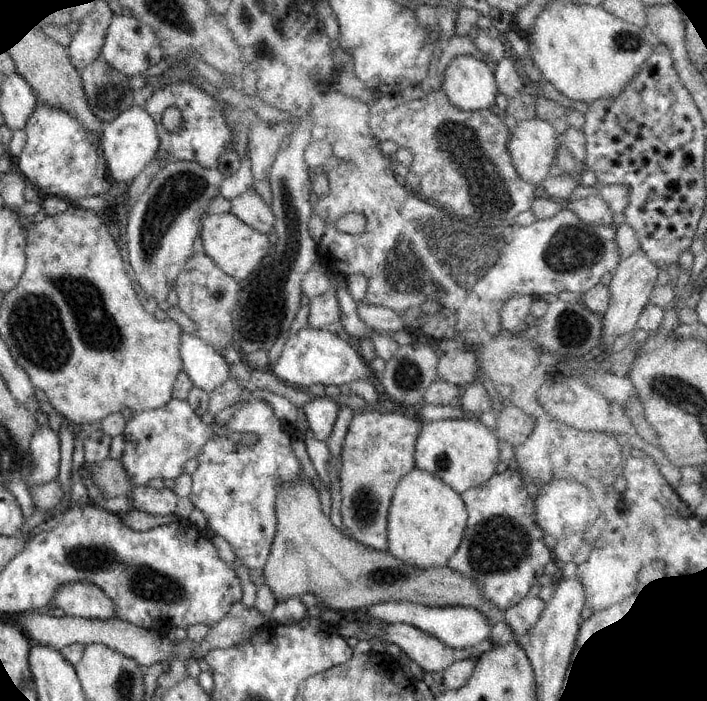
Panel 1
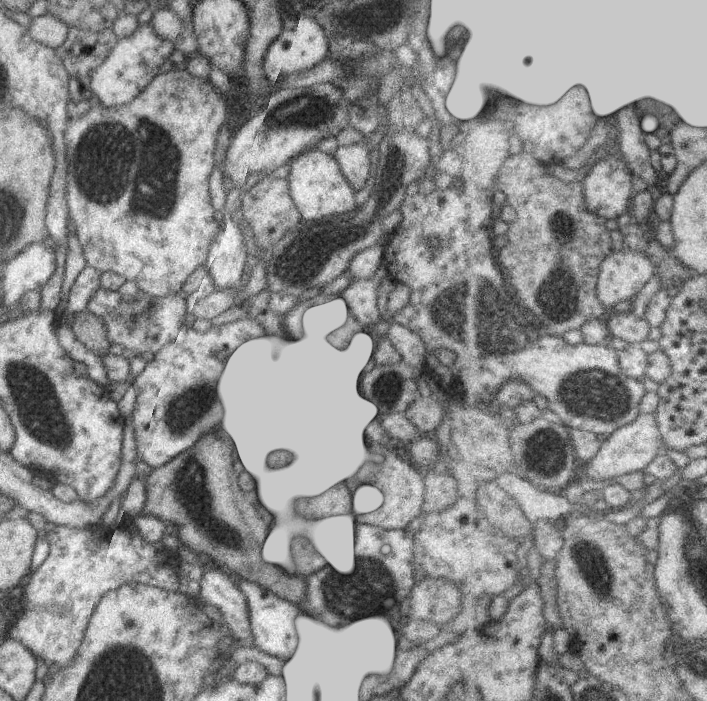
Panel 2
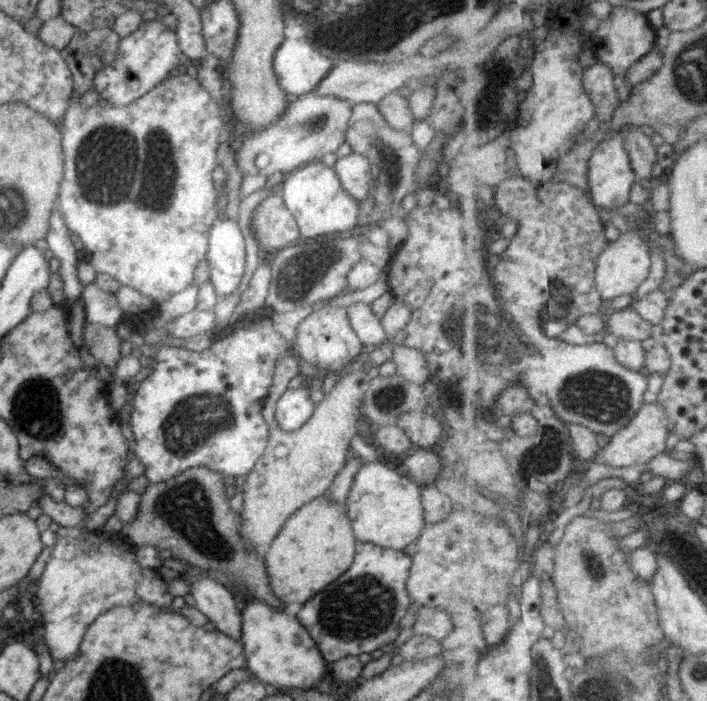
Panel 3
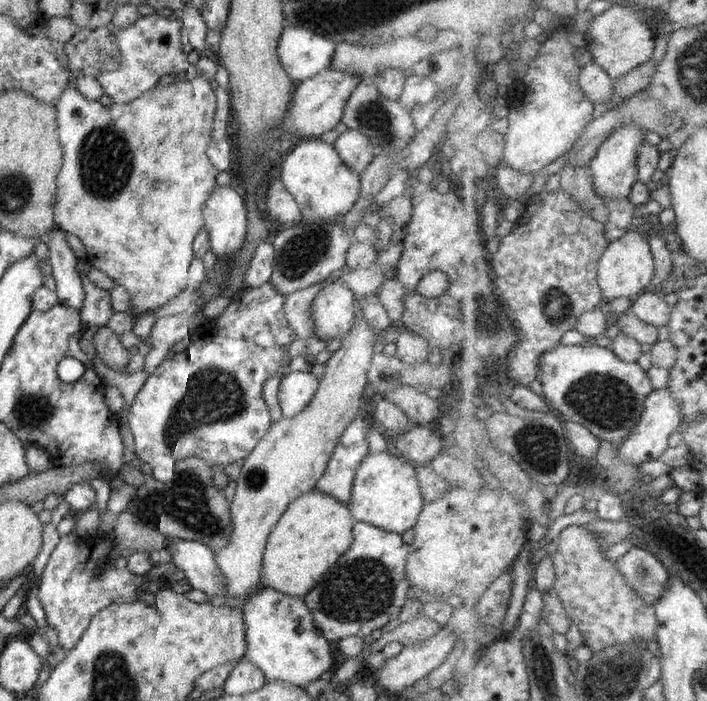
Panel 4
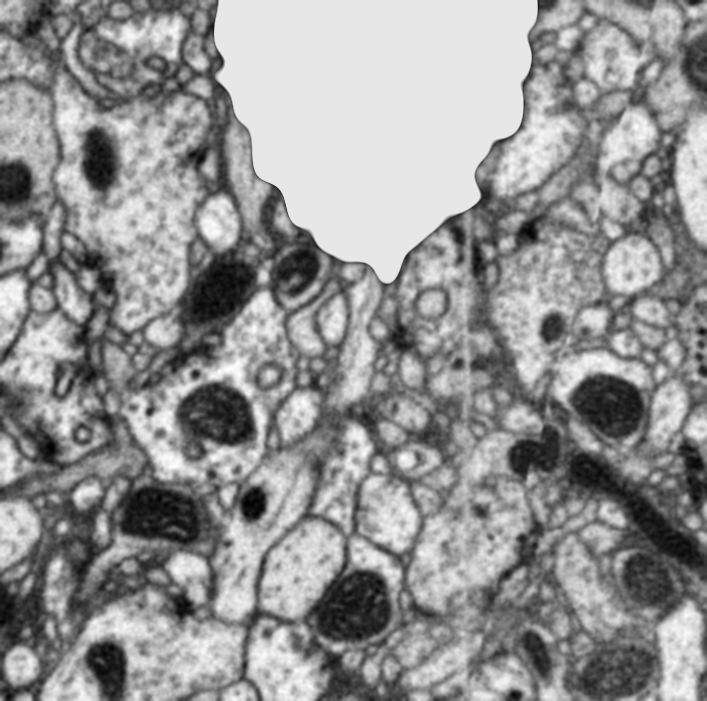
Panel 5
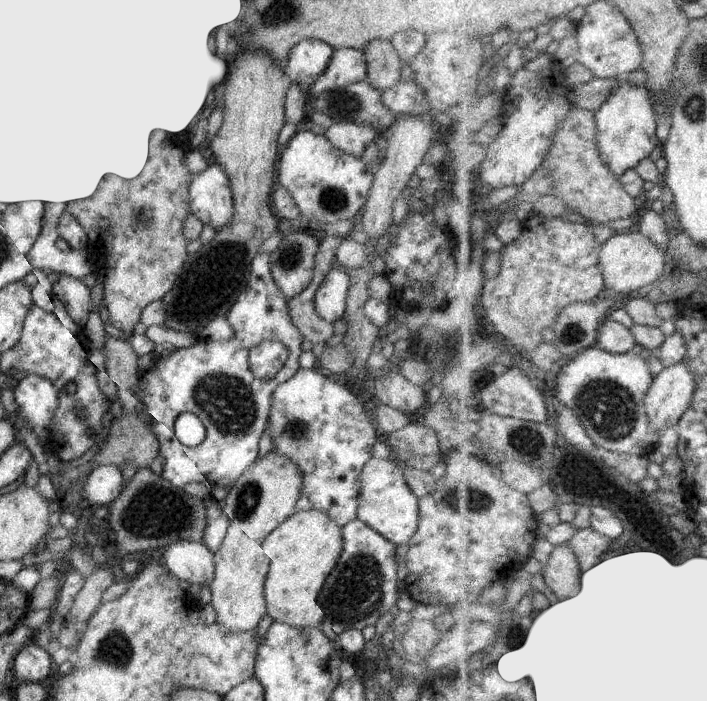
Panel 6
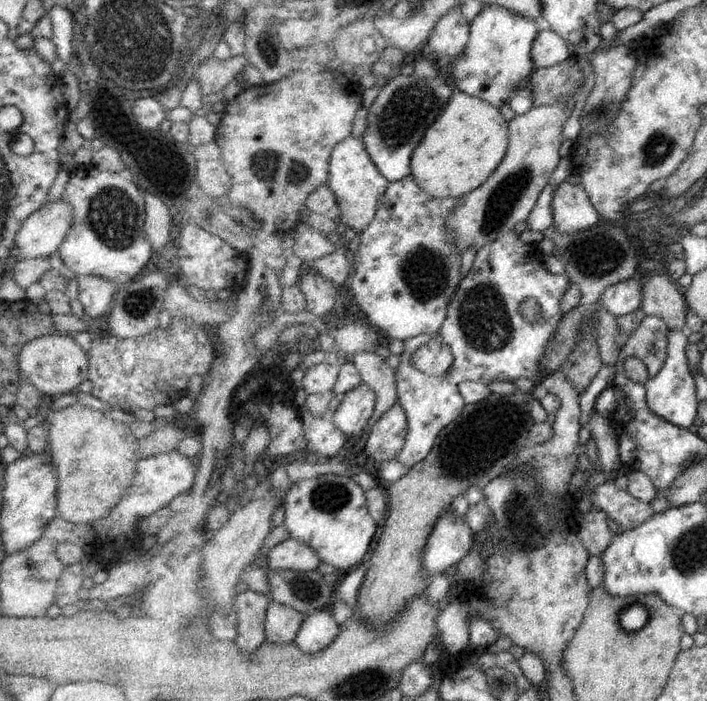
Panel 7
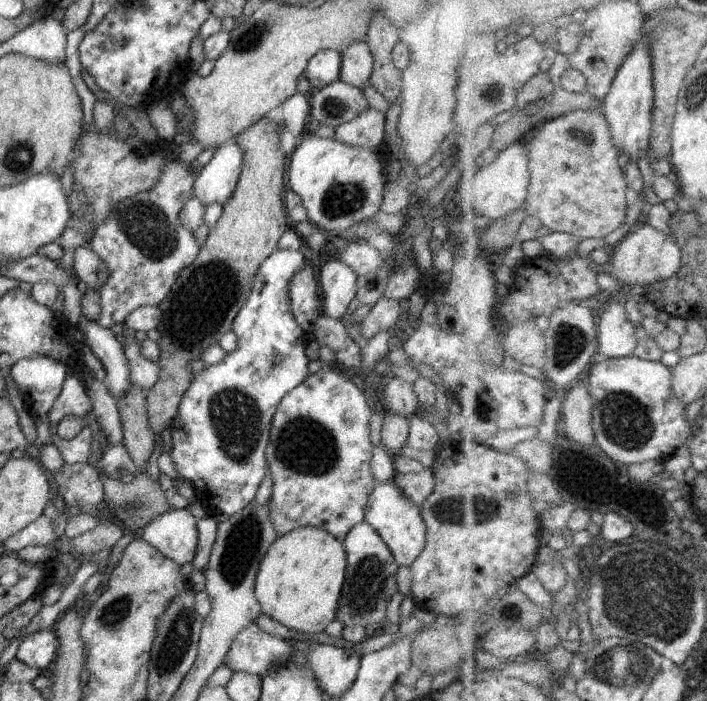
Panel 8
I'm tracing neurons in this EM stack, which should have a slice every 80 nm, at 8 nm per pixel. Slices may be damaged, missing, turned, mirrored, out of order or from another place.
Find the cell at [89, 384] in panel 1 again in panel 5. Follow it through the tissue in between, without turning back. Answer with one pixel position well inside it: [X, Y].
[128, 176]

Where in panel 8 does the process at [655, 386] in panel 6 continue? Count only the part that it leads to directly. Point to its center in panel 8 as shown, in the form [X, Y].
[693, 377]

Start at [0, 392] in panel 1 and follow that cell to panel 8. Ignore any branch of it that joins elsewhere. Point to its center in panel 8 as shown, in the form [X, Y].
[24, 116]

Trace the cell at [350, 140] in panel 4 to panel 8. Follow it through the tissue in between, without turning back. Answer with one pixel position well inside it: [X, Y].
[366, 132]

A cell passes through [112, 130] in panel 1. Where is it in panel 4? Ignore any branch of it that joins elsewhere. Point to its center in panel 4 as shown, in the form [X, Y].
[302, 54]

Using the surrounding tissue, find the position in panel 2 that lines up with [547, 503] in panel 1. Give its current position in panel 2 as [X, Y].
[424, 580]

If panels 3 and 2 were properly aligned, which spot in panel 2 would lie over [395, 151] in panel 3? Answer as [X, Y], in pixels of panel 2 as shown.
[396, 134]

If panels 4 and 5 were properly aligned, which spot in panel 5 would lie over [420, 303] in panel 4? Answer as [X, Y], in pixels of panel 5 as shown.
[418, 321]

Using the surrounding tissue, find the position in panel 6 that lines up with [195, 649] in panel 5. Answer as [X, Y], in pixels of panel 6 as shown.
[202, 647]

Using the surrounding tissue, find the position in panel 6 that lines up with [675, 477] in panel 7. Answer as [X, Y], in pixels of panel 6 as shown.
[15, 317]

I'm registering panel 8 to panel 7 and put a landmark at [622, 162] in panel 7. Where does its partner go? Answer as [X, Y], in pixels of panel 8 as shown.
[142, 601]

